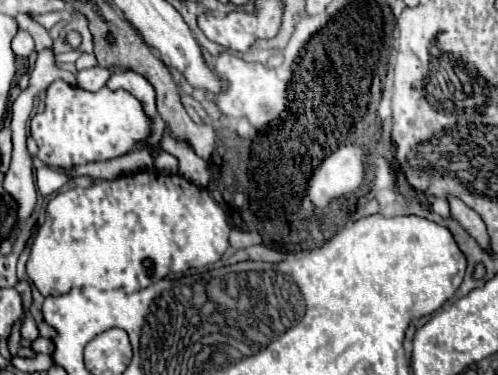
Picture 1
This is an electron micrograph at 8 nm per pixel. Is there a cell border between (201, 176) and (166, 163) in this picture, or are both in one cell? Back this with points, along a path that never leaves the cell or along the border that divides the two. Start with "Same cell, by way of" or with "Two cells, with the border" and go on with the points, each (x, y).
Two cells, with the border (171, 155), (174, 155), (179, 160), (180, 174)

